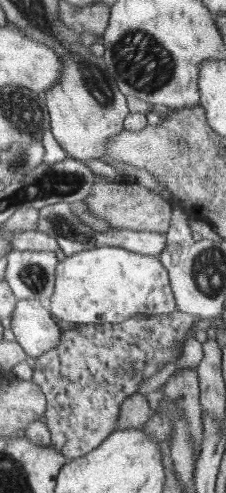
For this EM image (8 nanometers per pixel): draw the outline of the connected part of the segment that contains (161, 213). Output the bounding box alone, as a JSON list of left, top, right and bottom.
[85,177,175,234]

